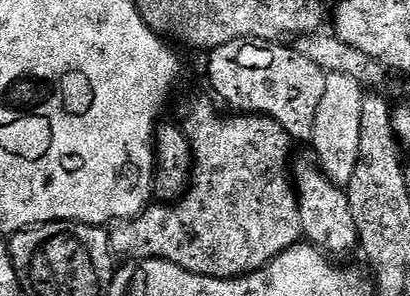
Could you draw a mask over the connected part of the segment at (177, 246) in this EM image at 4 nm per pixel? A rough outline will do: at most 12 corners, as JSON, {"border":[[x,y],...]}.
{"border":[[206,99],[189,187],[110,231],[126,261],[209,279],[304,234],[289,133]]}

